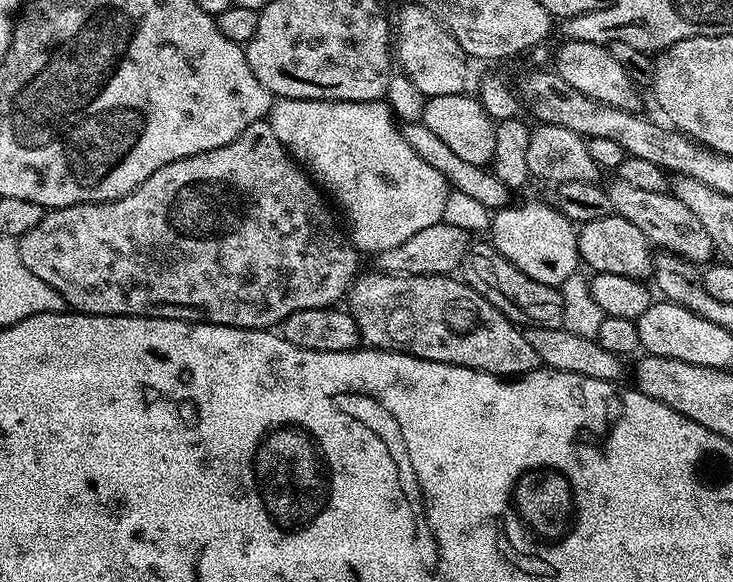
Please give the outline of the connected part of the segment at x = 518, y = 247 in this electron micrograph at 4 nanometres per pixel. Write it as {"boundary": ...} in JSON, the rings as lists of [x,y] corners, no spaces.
{"boundary":[[[528,200],[525,204],[512,202],[508,207],[499,209],[492,217],[490,243],[498,254],[502,254],[502,258],[518,266],[518,270],[522,270],[526,278],[534,278],[534,282],[542,282],[551,288],[560,288],[568,278],[578,272],[582,264],[578,250],[577,225],[565,218],[551,203],[543,204],[540,200]]]}

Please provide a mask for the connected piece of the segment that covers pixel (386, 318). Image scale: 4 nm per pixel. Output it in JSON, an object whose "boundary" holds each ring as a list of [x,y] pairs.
{"boundary":[[[369,270],[365,276],[353,279],[346,293],[346,308],[358,326],[361,341],[370,348],[405,352],[423,360],[457,364],[505,378],[523,376],[541,367],[524,332],[490,306],[482,294],[452,274],[395,276]]]}

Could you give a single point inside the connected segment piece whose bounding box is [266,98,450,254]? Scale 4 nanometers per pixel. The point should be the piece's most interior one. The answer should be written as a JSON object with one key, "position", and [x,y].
{"position":[353,150]}

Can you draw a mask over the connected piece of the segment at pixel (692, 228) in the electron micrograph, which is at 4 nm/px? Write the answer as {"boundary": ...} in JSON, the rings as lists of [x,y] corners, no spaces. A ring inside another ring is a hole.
{"boundary":[[[619,178],[613,179],[613,184],[609,183],[607,189],[613,213],[626,218],[626,222],[634,222],[634,226],[638,226],[638,230],[646,234],[649,244],[681,256],[697,266],[707,265],[713,259],[714,245],[710,234],[706,234],[698,214],[693,214],[686,205],[678,202],[678,198],[672,195],[671,191],[637,190],[636,187],[622,182]]]}

